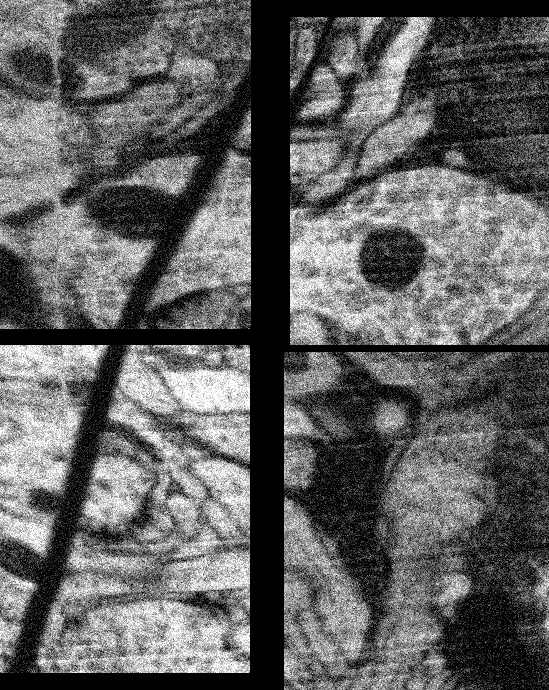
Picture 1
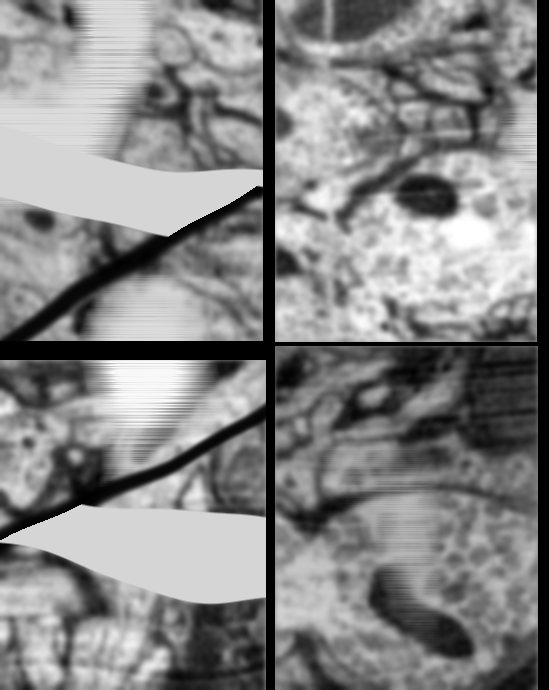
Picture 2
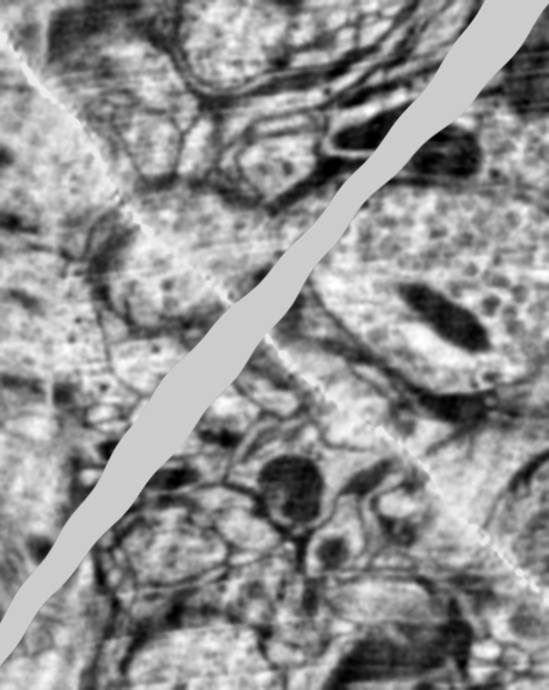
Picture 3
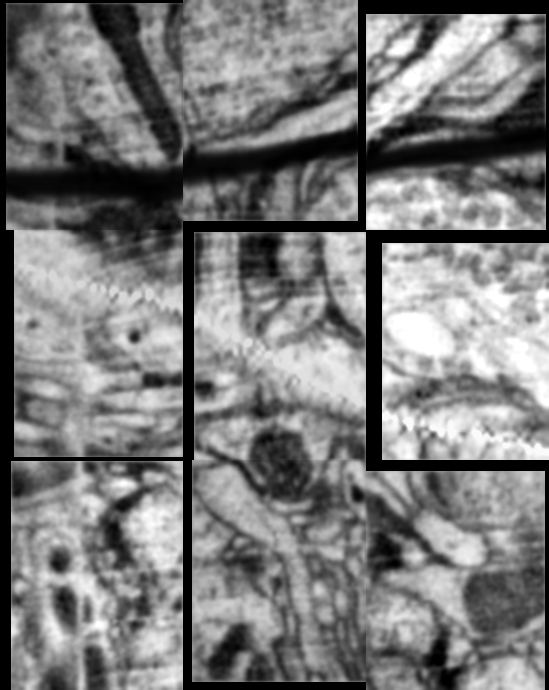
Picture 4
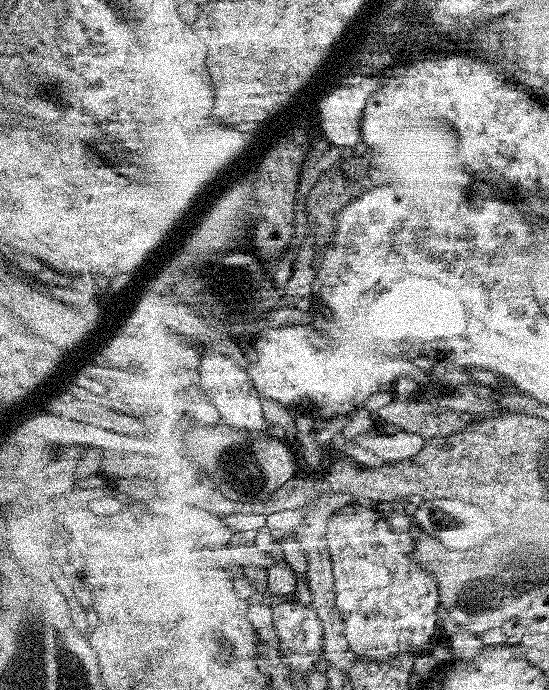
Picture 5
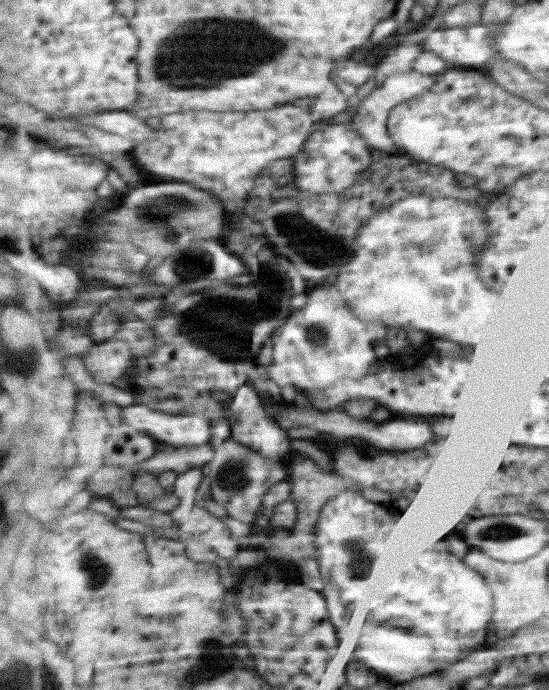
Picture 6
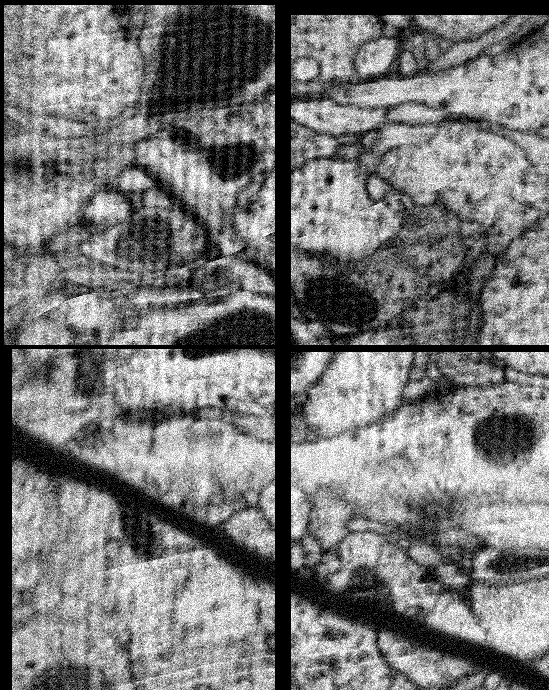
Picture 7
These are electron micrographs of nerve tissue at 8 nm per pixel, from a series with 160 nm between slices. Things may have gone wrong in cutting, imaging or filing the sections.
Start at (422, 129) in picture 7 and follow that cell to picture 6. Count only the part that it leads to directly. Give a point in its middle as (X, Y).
(372, 119)

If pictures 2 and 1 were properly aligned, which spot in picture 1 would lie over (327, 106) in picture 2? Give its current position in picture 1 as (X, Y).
(55, 129)

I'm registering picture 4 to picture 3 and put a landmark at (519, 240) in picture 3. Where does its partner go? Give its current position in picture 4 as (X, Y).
(490, 213)

